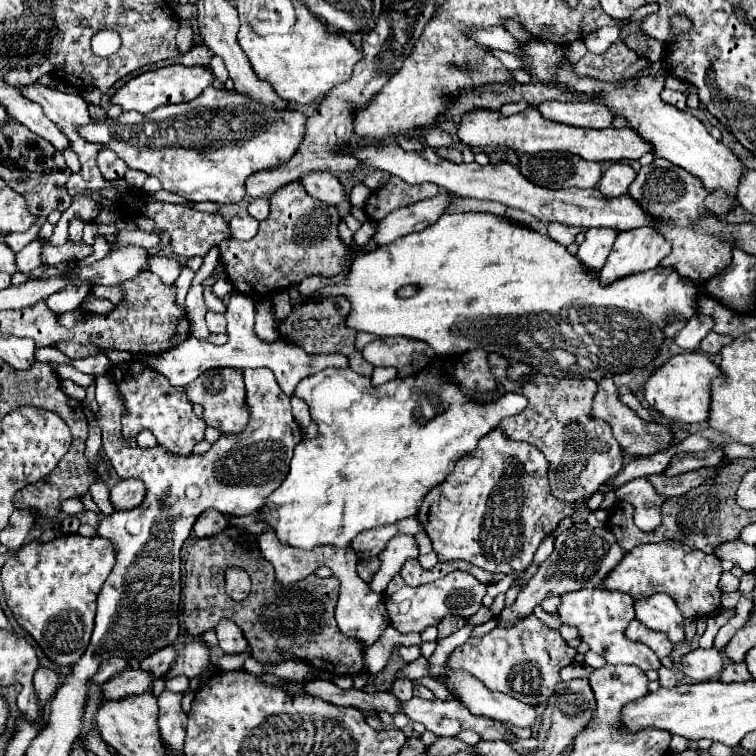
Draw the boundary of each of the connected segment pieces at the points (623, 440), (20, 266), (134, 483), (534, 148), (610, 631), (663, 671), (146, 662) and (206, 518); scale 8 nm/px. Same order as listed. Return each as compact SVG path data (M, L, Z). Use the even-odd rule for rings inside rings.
M603 379L599 383L599 391L595 395L595 409L593 409L593 415L607 421L613 429L613 435L615 439L619 441L619 445L631 453L633 457L651 457L659 451L665 451L673 445L673 433L663 427L663 425L657 425L657 423L649 423L645 419L641 419L635 411L631 411L627 405L623 405L617 397L617 387L613 383L613 379Z
M31 241L27 247L23 247L19 253L17 253L17 271L21 271L23 275L31 275L33 269L41 267L41 243L39 241Z
M125 479L111 489L111 503L115 509L131 509L143 501L143 495L145 487L139 479Z
M477 109L463 115L457 135L465 145L471 147L493 147L493 149L513 149L517 153L539 153L539 151L569 151L587 161L623 161L631 159L637 161L645 153L653 153L653 145L643 139L633 127L623 129L579 129L565 123L555 123L545 119L537 109L525 109L523 113L499 117L497 111Z
M603 587L579 589L579 591L573 591L573 593L561 595L561 605L559 605L557 613L561 615L563 623L575 625L581 633L581 641L585 641L591 647L591 651L603 655L607 659L607 663L611 663L611 665L619 665L619 663L637 665L643 671L661 667L659 657L647 645L629 641L623 635L627 623L635 617L633 599L629 595L625 595L621 591L609 591L609 589L603 589Z
M661 667L661 669L659 669L659 683L661 683L661 687L665 687L665 689L673 689L673 687L677 685L677 677L675 677L675 673L673 673L671 669Z
M173 645L161 647L159 651L155 651L153 655L145 657L145 659L141 661L141 669L151 671L155 677L161 677L163 673L169 671L173 659L175 659L175 647L173 647Z
M207 509L203 511L203 515L199 515L199 519L193 525L193 533L197 537L207 537L207 535L215 535L219 531L223 531L227 527L227 519L223 513L215 511L215 509Z

